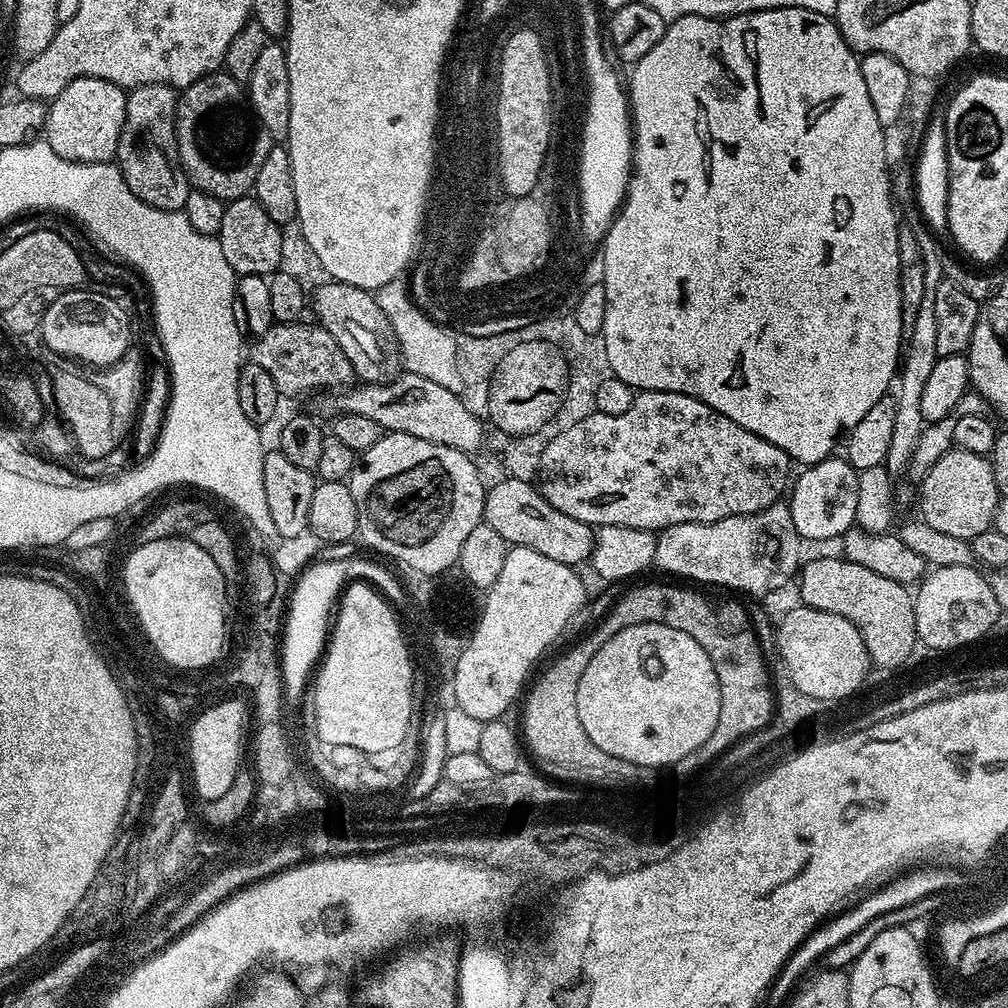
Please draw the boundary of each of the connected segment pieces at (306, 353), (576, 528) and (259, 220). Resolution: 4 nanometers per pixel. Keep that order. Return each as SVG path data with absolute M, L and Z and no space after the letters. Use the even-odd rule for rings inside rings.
M273 323L272 328L253 343L256 345L252 348L251 363L262 366L262 370L270 373L270 378L274 378L274 386L278 386L284 398L308 396L323 388L347 389L357 379L350 358L342 354L342 346L338 346L338 342L334 342L334 338L330 338L330 334L319 323L304 323Z
M518 476L500 479L504 480L493 488L491 485L484 493L483 523L498 530L508 545L538 550L538 554L546 554L546 558L554 558L554 562L581 566L591 561L593 525L570 518L570 514L562 514L562 510L554 510L532 480L521 480Z
M246 195L241 200L231 201L225 207L218 239L222 246L222 255L225 256L226 262L230 262L230 266L236 271L237 277L263 276L267 278L283 265L280 263L284 260L284 236L280 232L283 232L281 225L276 224L274 218L270 218L270 214L266 214L266 210L262 210L262 206L255 198Z

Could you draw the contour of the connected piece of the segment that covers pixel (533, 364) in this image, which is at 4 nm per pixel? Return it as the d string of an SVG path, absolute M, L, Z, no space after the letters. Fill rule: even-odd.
M547 339L542 342L525 342L522 346L510 350L498 365L498 372L493 374L489 382L487 419L497 433L518 437L528 435L538 430L540 426L557 417L557 412L563 406L563 398L568 394L569 387L569 358L562 354L558 346L554 346Z

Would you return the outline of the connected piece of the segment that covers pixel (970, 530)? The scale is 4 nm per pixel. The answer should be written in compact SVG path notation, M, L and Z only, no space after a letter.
M953 446L930 466L919 484L919 515L924 523L934 526L934 530L972 542L978 534L993 527L996 507L1002 497L994 482L992 461L988 456L970 454L970 450Z

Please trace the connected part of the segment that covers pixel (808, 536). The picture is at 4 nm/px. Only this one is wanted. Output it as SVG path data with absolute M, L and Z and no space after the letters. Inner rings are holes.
M829 458L807 465L800 477L791 485L792 500L787 506L792 513L792 523L804 542L832 540L843 537L856 524L858 510L858 473L847 459Z

